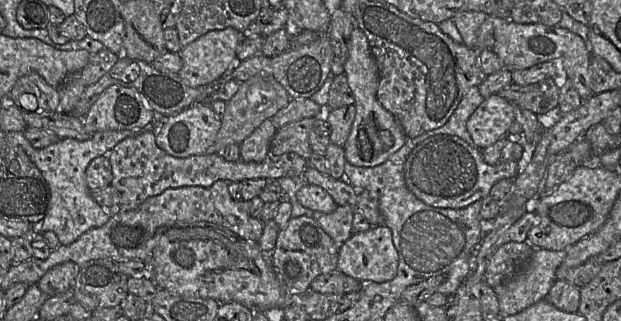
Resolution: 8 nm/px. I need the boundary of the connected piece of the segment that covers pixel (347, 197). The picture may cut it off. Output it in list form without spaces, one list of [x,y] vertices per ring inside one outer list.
[[[310,165],[299,179],[305,183],[323,188],[338,206],[351,206],[354,208],[356,206],[357,190],[346,180],[323,175]]]

